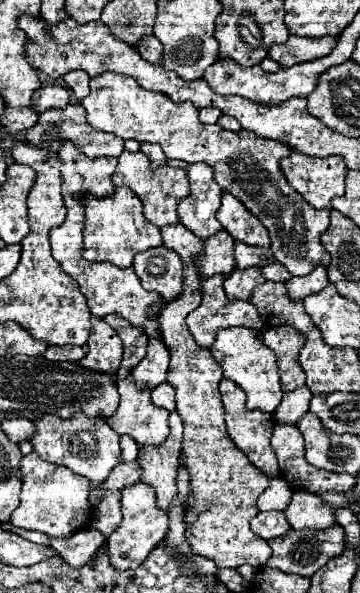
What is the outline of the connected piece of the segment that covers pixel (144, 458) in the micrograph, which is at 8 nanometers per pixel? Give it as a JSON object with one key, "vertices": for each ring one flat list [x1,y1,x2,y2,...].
{"vertices":[[177,412,169,414,171,434,161,446,141,446,137,462,141,466,141,482,155,490,157,506,167,512,171,496,177,496,177,468,183,440,183,422]]}

